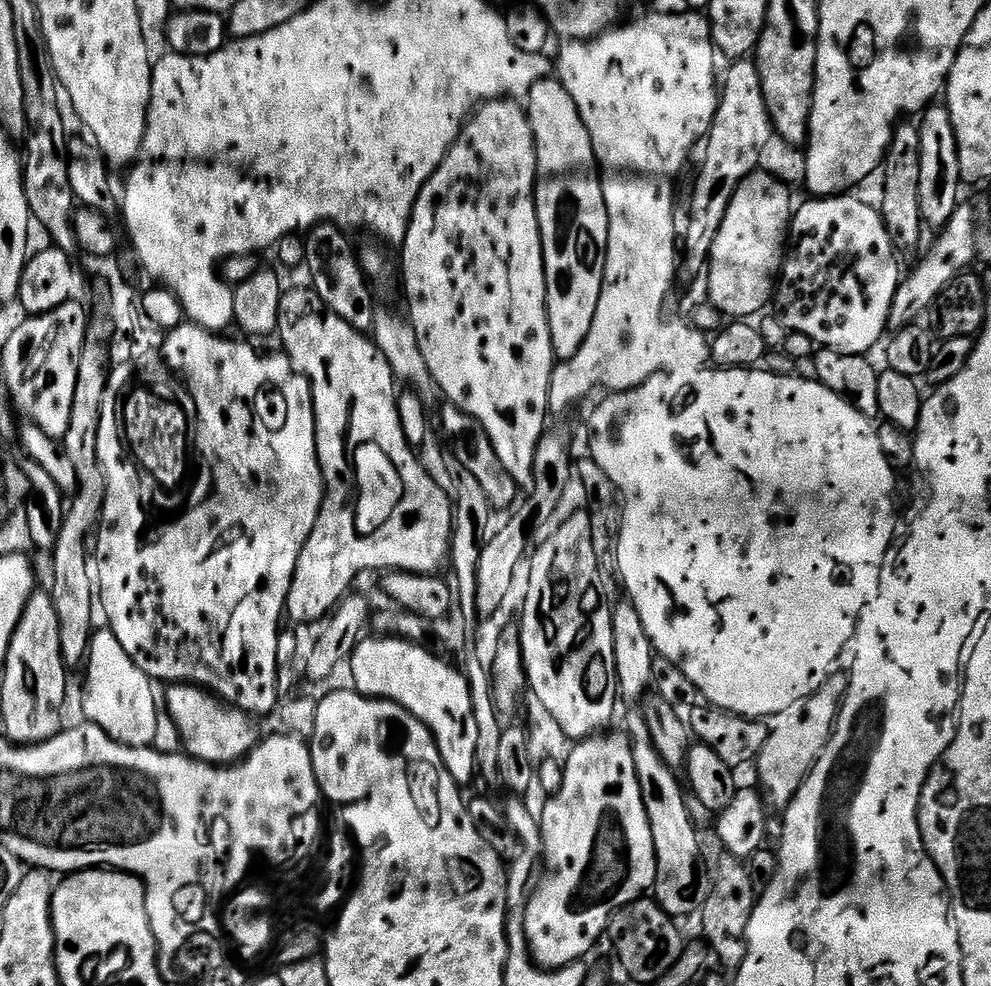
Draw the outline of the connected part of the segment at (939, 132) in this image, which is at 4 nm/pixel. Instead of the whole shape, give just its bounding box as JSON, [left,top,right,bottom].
[919,104,961,232]

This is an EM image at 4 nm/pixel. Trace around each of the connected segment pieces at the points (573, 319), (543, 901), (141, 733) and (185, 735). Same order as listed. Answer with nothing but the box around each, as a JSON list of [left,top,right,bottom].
[[526,78,608,361],[522,731,656,966],[84,626,160,748],[166,682,258,766]]

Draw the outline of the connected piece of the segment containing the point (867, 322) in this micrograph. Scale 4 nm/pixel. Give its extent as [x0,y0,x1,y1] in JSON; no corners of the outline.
[778,194,902,353]

